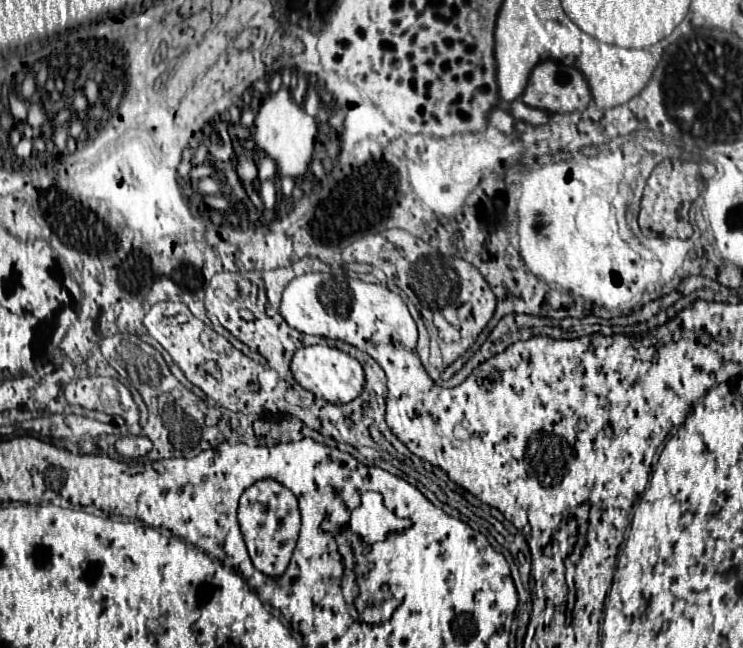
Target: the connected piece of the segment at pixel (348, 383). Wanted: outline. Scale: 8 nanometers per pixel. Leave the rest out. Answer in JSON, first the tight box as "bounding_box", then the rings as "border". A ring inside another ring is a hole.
{"bounding_box":[292,345,364,405],"border":[[[310,345],[310,347],[298,349],[292,357],[292,373],[294,373],[294,379],[304,389],[312,391],[316,397],[322,397],[334,405],[350,403],[364,389],[362,365],[348,353],[330,345]]]}

